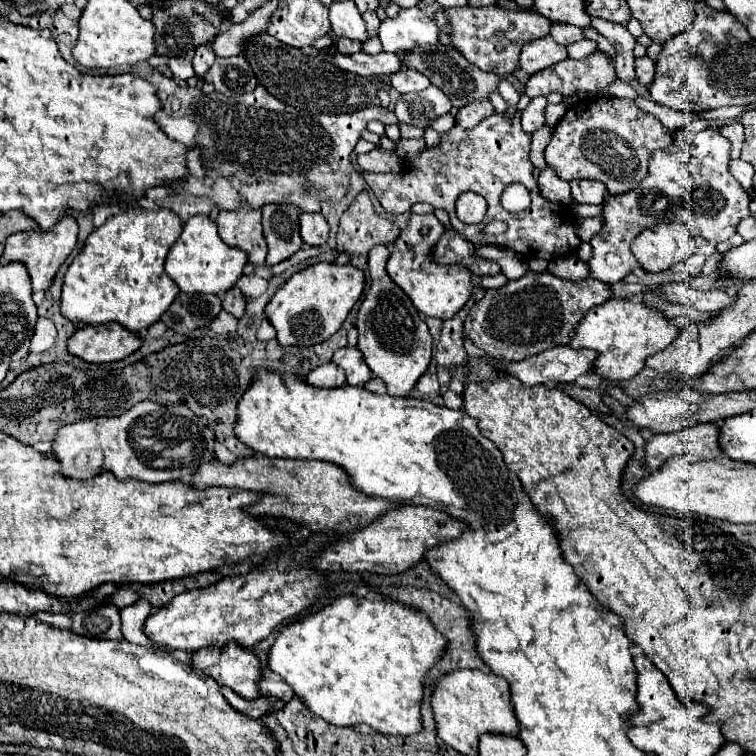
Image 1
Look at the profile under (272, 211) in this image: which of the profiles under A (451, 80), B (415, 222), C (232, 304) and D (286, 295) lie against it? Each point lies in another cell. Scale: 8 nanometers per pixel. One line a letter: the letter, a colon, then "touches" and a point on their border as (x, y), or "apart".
A: apart
B: apart
C: apart
D: apart

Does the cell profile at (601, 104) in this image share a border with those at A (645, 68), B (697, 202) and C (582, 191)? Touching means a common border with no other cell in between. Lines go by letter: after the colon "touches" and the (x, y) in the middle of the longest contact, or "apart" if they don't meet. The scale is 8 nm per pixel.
A: apart
B: touches (648, 169)
C: touches (592, 179)

